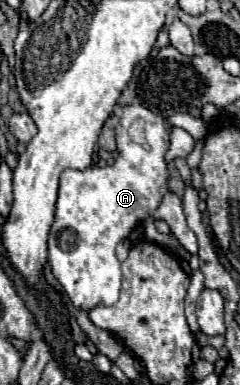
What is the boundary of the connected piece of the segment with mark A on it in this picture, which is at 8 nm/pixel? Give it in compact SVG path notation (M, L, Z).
M130 104L122 108L120 124L116 126L116 144L118 158L110 166L90 166L86 170L64 170L60 176L60 190L56 202L56 218L48 238L48 262L52 266L52 274L66 290L70 302L84 312L90 312L96 306L112 306L118 302L120 294L120 262L114 254L118 242L128 238L132 228L146 220L162 202L162 198L170 192L168 180L168 164L166 152L170 146L168 130L164 126L164 118L150 112L140 104Z

